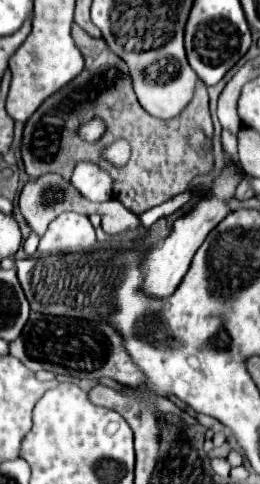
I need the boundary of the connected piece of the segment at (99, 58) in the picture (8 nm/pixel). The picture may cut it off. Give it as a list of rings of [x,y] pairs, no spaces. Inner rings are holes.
[[[78,25],[72,27],[72,37],[84,55],[86,65],[84,71],[76,77],[76,81],[70,81],[64,89],[48,97],[40,105],[40,109],[26,121],[22,137],[22,159],[30,179],[38,179],[46,173],[58,173],[68,181],[78,161],[94,161],[112,175],[114,199],[120,199],[132,213],[140,215],[172,199],[174,195],[188,191],[194,177],[212,173],[212,159],[202,159],[202,163],[188,161],[188,157],[182,151],[190,129],[200,127],[208,139],[212,139],[214,135],[208,111],[208,87],[202,85],[202,81],[196,83],[194,97],[180,115],[176,115],[170,121],[156,119],[150,113],[146,113],[146,109],[142,109],[142,105],[136,101],[128,65],[124,65],[124,61],[108,49],[104,39],[90,37]],[[90,117],[102,117],[106,121],[106,135],[96,145],[78,145],[76,129],[82,121],[88,121]],[[118,139],[126,139],[132,147],[130,161],[124,167],[114,167],[102,157],[102,151]]]

